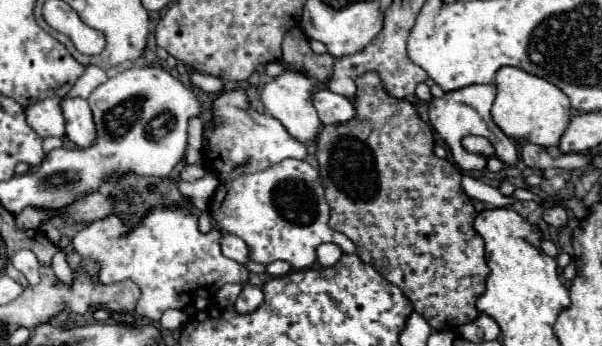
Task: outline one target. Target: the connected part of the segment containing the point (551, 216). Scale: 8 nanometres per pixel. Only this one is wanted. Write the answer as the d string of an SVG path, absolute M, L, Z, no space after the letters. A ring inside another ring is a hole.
M550 206L550 208L544 208L544 220L550 224L550 226L564 226L568 216L566 216L566 210L560 208L560 206Z

